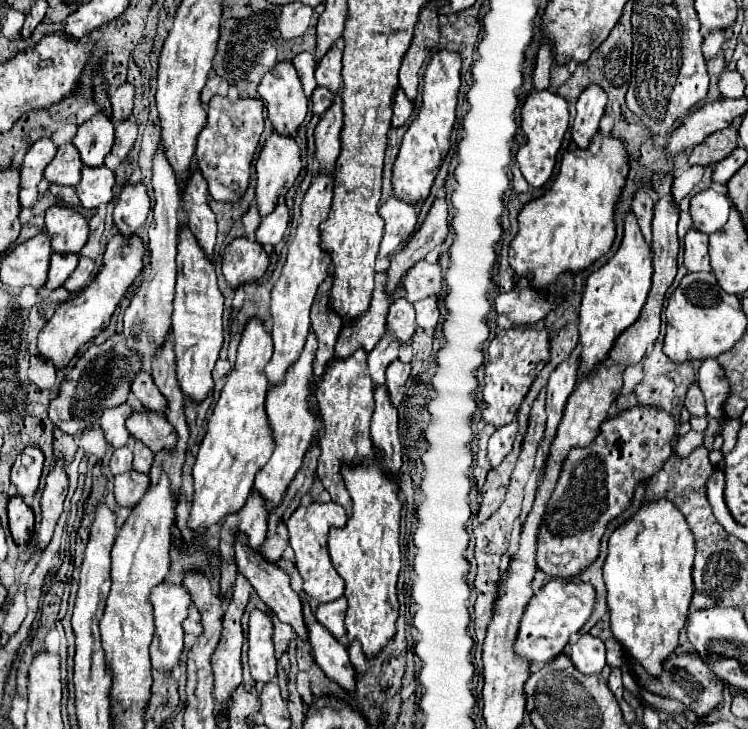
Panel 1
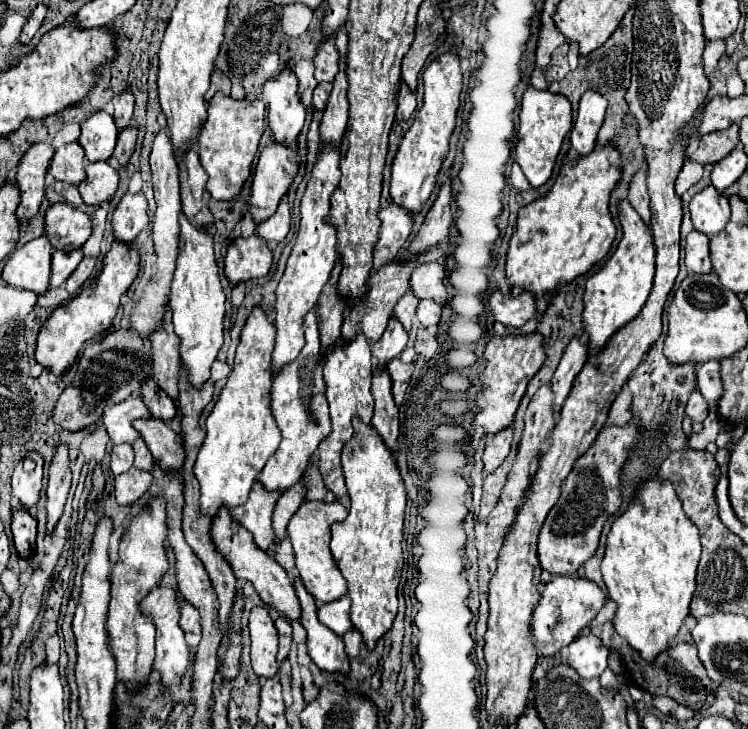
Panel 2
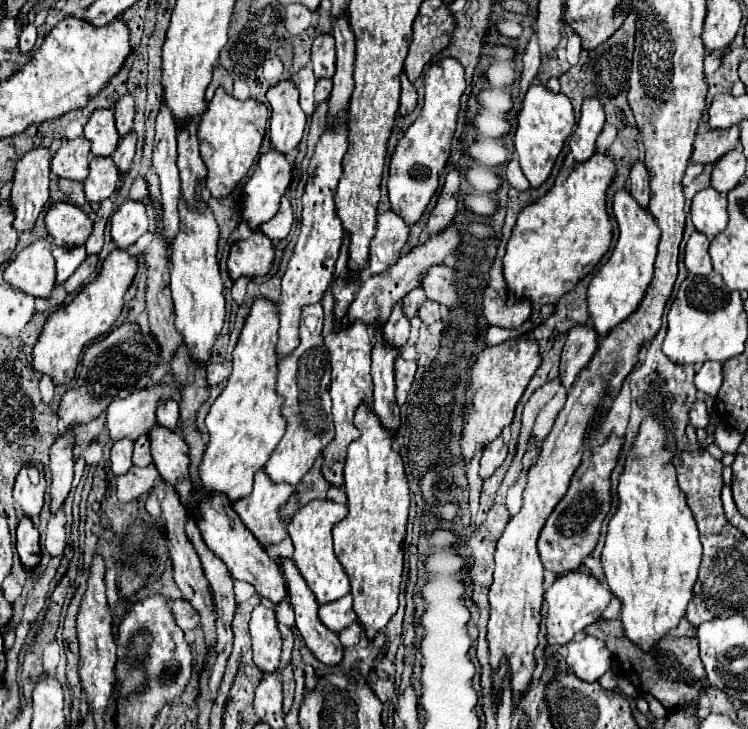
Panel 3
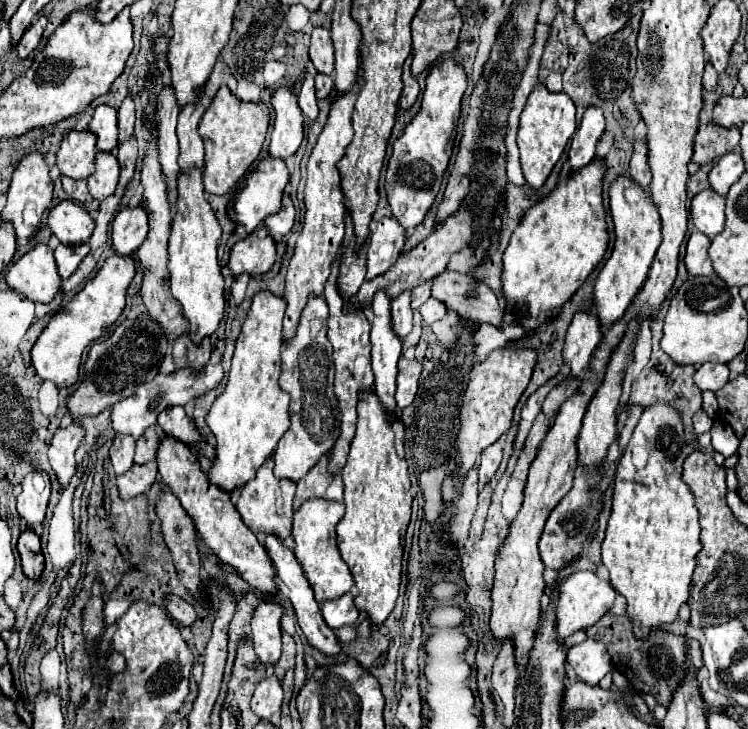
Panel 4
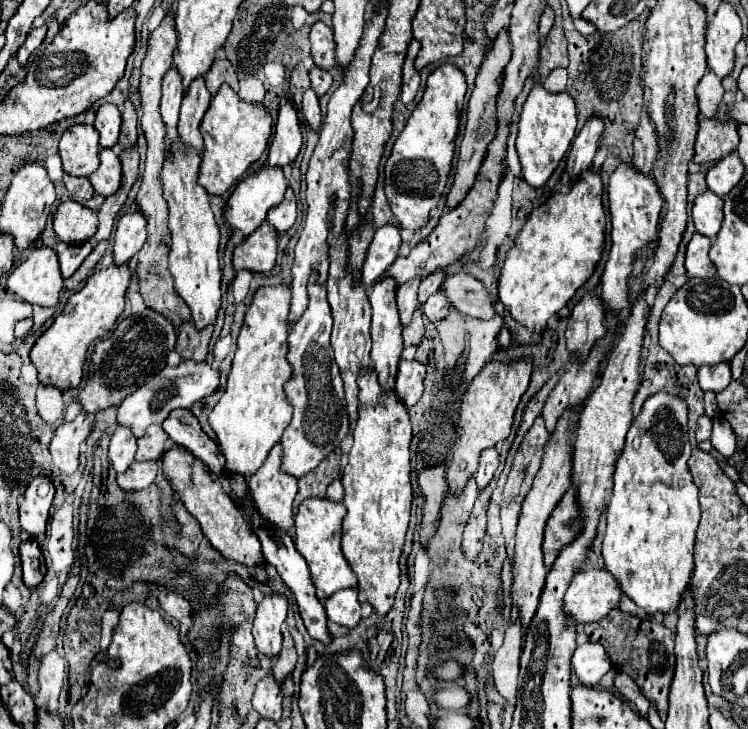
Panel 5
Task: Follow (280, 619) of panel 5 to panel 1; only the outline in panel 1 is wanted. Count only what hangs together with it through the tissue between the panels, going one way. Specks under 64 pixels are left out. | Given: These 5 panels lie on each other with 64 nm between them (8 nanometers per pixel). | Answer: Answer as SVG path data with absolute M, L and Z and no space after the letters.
M262 610L250 612L248 664L256 682L276 680L276 658L272 644L272 618Z

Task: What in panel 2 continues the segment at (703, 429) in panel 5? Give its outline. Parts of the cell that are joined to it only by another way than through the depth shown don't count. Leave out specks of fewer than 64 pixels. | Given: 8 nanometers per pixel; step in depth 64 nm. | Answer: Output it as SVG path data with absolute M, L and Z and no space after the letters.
M692 392L688 404L686 404L686 416L692 420L692 422L704 422L706 416L708 416L708 404L704 400L704 396L700 396L700 392Z

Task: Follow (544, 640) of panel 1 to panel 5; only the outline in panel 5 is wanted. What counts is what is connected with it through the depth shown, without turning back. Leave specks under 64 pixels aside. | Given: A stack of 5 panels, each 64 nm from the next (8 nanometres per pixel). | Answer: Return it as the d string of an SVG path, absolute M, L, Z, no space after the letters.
M606 568L580 570L568 586L564 610L578 624L598 622L612 608L618 608L622 596L624 592L620 592L620 584L616 584L616 578Z

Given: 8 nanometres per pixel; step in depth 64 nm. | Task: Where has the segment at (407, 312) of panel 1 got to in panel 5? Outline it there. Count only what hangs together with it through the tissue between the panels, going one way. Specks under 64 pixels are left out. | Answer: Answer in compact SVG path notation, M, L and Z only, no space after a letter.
M440 268L440 272L432 272L432 276L428 276L428 278L420 284L418 302L424 304L426 298L428 298L430 294L434 294L434 292L440 288L440 284L444 282L444 278L446 278L446 270L444 270L444 268Z

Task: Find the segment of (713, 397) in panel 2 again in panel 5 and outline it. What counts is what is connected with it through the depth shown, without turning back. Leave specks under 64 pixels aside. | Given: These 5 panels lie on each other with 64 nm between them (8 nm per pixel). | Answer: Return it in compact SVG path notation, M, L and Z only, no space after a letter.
M720 362L712 366L700 366L698 368L698 384L704 392L722 392L728 388L732 376L730 376L730 364Z

